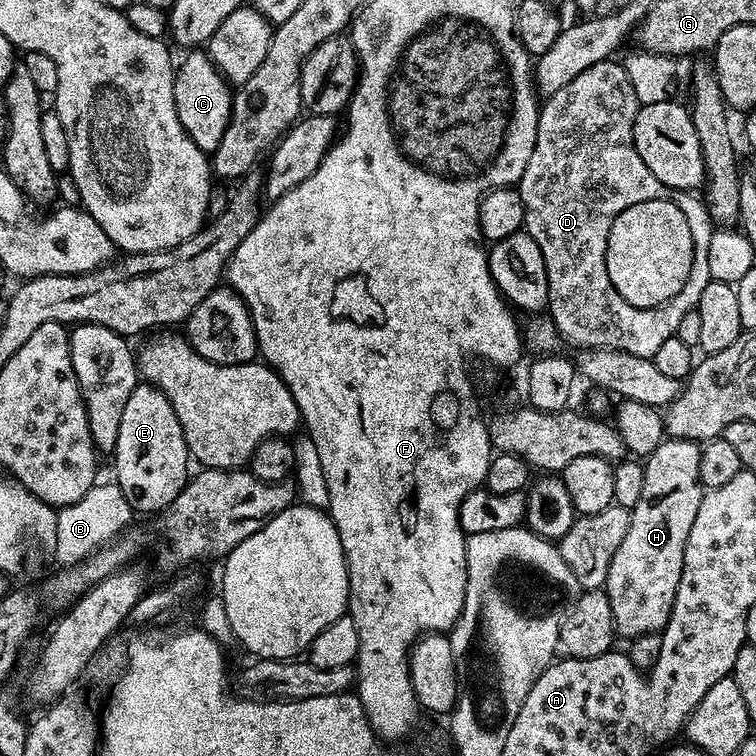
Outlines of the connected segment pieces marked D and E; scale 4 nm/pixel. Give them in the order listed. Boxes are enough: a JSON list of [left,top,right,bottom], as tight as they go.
[[518,59,714,358],[114,383,190,513]]

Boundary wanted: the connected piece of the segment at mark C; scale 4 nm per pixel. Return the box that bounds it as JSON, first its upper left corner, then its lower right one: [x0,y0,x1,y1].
[174,50,233,153]

